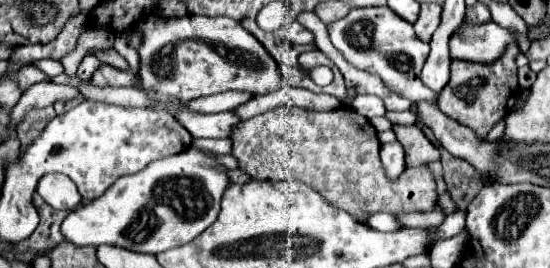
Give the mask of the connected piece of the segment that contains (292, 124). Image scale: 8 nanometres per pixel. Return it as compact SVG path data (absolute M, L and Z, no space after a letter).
M281 106L271 112L263 112L235 126L233 130L233 156L255 180L299 180L321 192L333 206L349 212L357 222L363 222L375 212L405 214L405 212L429 212L437 204L437 186L429 166L407 168L397 180L389 180L379 160L379 138L373 124L359 116L351 108L337 108L331 112L315 112L305 108Z

